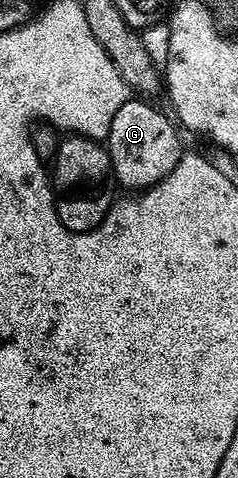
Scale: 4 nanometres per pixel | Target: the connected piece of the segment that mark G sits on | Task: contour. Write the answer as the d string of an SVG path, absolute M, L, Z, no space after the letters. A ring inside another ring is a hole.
M131 98L119 106L119 114L111 118L107 137L107 155L113 164L113 175L118 185L126 184L129 190L144 190L160 182L181 160L181 136L178 125L168 120L157 108L144 104L144 99Z

